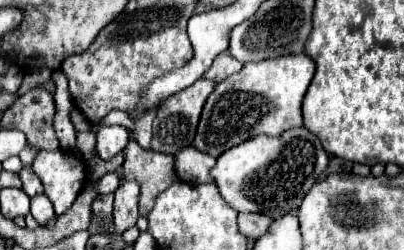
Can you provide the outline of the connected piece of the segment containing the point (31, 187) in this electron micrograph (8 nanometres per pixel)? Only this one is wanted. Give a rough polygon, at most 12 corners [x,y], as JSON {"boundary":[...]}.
{"boundary":[[26,166],[20,172],[22,190],[34,198],[44,186],[38,176]]}

